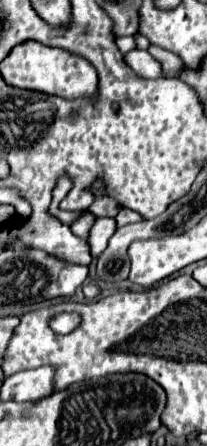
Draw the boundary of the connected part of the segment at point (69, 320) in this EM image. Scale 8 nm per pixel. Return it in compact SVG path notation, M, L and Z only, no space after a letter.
M62 312L62 314L56 314L50 318L50 326L56 334L68 334L72 330L76 330L80 326L80 316L74 314L74 312Z

